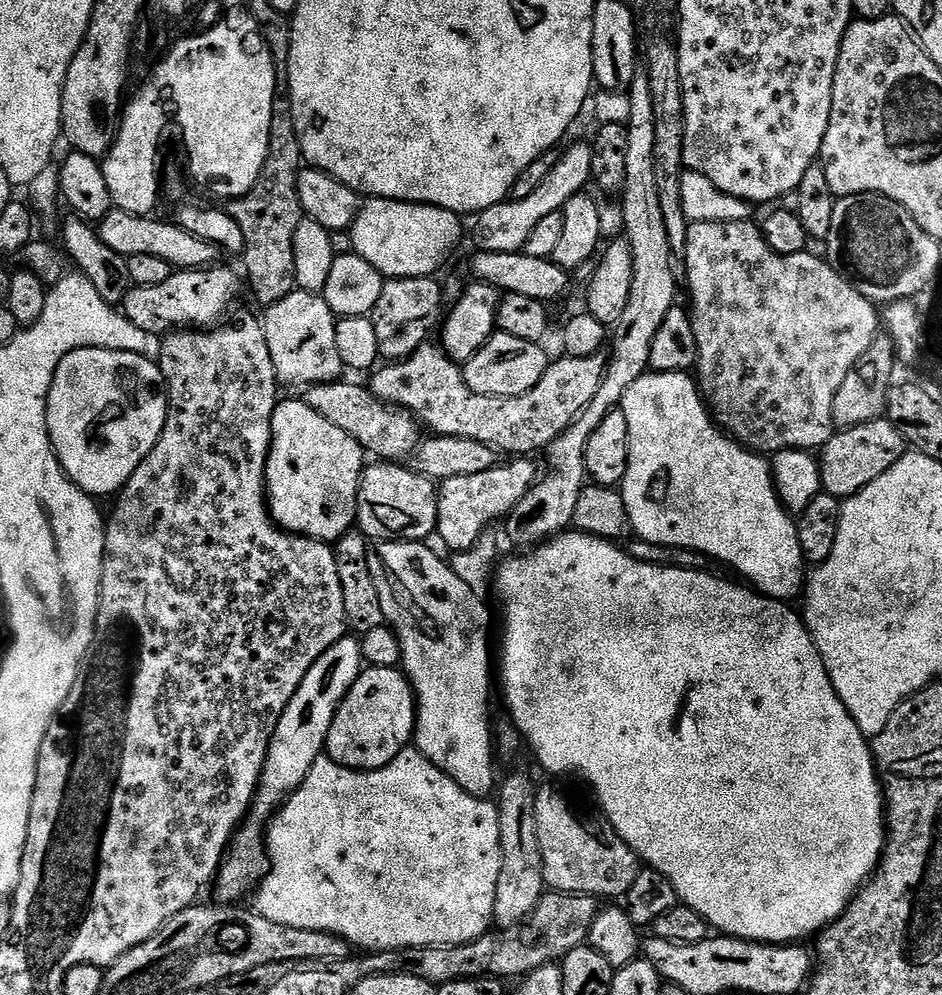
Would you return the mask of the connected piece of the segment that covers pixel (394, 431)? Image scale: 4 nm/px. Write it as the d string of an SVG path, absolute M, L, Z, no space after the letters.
M341 378L331 384L314 384L303 393L302 399L310 406L310 410L318 410L326 422L334 422L338 430L346 430L354 442L364 447L369 457L380 462L400 462L411 456L417 444L422 439L422 428L415 416L406 408L400 408L396 404L387 404L385 400L379 400L371 390L360 384L347 384L347 379Z

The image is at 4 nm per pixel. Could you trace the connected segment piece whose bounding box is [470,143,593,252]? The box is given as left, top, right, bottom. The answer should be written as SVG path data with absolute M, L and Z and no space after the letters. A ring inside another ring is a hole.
M587 143L574 145L568 153L565 151L561 155L560 161L550 170L546 182L542 182L542 186L538 186L538 190L534 190L534 194L530 194L530 198L509 199L503 204L495 204L487 208L485 212L479 213L475 217L476 229L473 232L471 229L470 232L470 236L476 239L475 247L482 252L521 251L526 238L530 238L534 226L538 226L538 222L542 222L542 218L561 211L564 204L570 202L570 198L581 195L587 189L584 187L593 179L591 154L591 147Z

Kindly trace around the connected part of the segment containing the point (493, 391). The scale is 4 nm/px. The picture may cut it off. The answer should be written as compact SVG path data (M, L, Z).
M497 331L488 339L486 346L482 346L482 350L478 350L478 354L474 354L474 358L470 358L468 363L463 365L462 371L474 394L521 396L529 392L548 369L550 356L547 356L544 350L539 344Z

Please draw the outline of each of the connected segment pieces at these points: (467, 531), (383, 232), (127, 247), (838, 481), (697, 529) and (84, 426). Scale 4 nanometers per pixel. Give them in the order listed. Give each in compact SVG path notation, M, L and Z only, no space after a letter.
M512 458L509 464L501 463L495 468L486 470L486 474L466 474L443 481L438 488L438 522L435 535L449 548L449 553L469 552L484 531L491 529L497 522L503 521L526 498L526 494L538 479L538 471L528 458Z
M368 198L363 201L358 218L350 229L354 253L370 262L370 266L385 278L435 277L440 264L451 258L460 239L466 236L466 228L464 232L460 220L457 213L429 204Z
M113 210L99 221L100 240L110 246L110 250L126 257L151 254L153 258L163 258L165 262L170 262L174 270L203 270L217 263L218 250L215 246L202 242L202 238L194 238L194 234L180 227L179 223L167 224L164 220L156 219Z
M871 420L862 426L841 428L833 431L832 437L819 449L820 487L831 496L847 498L858 494L874 478L879 478L902 458L906 451L904 435L887 420Z
M649 370L644 373L642 378L638 378L638 382L634 382L634 386L630 386L630 390L626 390L622 410L626 414L626 423L630 430L630 458L626 466L626 478L622 485L622 491L626 510L630 514L633 533L641 540L649 540L655 544L671 548L692 548L711 559L713 556L714 559L729 564L738 575L745 576L745 578L740 578L747 581L760 595L767 596L770 600L792 602L788 600L794 599L795 596L797 599L806 583L806 561L802 554L802 546L798 542L797 521L780 503L780 495L776 492L776 484L772 480L769 461L763 455L749 452L747 448L736 443L731 436L721 431L716 421L712 419L703 396L700 395L697 381L687 372L654 372Z
M79 348L60 358L60 365L54 374L54 382L50 386L50 394L48 395L46 426L50 434L52 449L58 458L58 462L62 466L62 470L82 491L88 493L89 496L93 498L109 496L109 498L112 498L119 493L126 481L134 474L134 470L138 470L138 466L150 454L150 450L154 450L158 438L162 438L162 430L166 426L167 417L168 389L164 387L164 376L160 372L160 366L157 361L147 360L138 354L119 352L118 350L106 350L105 348Z

